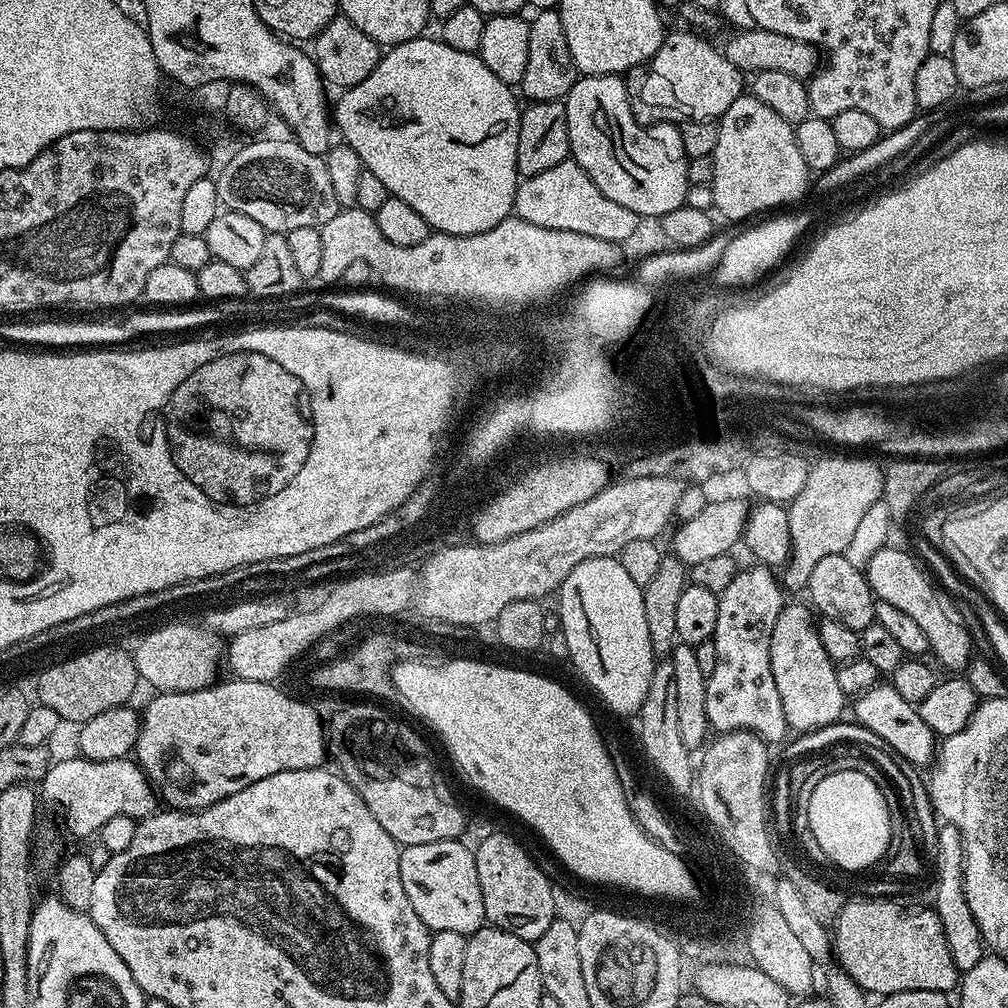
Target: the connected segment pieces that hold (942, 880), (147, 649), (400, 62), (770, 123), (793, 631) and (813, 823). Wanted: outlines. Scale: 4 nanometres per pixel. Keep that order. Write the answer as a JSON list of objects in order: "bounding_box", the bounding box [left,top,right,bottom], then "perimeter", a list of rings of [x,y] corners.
[{"bounding_box":[934,823,986,974],"perimeter":[[[945,823],[937,834],[938,844],[934,855],[936,861],[936,901],[934,907],[942,928],[946,934],[946,942],[950,946],[950,958],[954,958],[954,966],[961,974],[974,970],[978,962],[986,955],[986,945],[978,930],[978,922],[974,922],[974,914],[970,914],[970,906],[966,906],[964,897],[964,846],[960,832],[953,824]]]},{"bounding_box":[134,624,222,692],"perimeter":[[[168,624],[142,637],[134,649],[139,679],[144,684],[153,684],[160,692],[193,692],[209,687],[217,679],[216,671],[222,668],[222,640],[217,633],[201,628],[192,624]]]},{"bounding_box":[334,38,522,236],"perimeter":[[[439,38],[424,39],[407,40],[389,47],[381,55],[378,66],[374,66],[374,70],[370,70],[370,78],[362,78],[362,82],[358,82],[358,86],[345,88],[341,100],[334,104],[334,124],[345,134],[346,144],[349,144],[354,150],[354,154],[358,154],[358,158],[364,164],[367,172],[375,174],[386,185],[389,196],[407,202],[413,210],[418,210],[418,214],[422,214],[422,218],[426,218],[429,229],[459,236],[482,234],[486,230],[498,226],[498,222],[507,220],[514,212],[518,183],[516,171],[518,126],[522,108],[521,105],[516,105],[517,93],[506,82],[502,82],[502,78],[493,74],[486,67],[486,62],[480,60],[477,53],[454,50],[454,46],[445,44]]]},{"bounding_box":[711,94,810,222],"perimeter":[[[741,94],[734,102],[734,106],[730,106],[730,110],[726,110],[726,114],[719,117],[718,123],[720,125],[718,146],[714,146],[711,154],[714,162],[714,178],[711,186],[714,190],[717,213],[721,212],[728,222],[736,222],[732,220],[744,220],[755,212],[776,208],[779,204],[792,204],[795,200],[803,198],[804,191],[808,188],[810,173],[806,161],[798,151],[793,125],[778,118],[778,114],[770,110],[770,106],[762,106],[762,102],[758,102],[758,98],[750,94]]]},{"bounding_box":[770,603,846,734],"perimeter":[[[785,603],[770,638],[770,670],[774,674],[774,686],[778,686],[778,698],[782,698],[782,710],[789,729],[796,734],[835,724],[846,712],[846,697],[836,677],[837,665],[826,654],[822,638],[818,638],[818,620],[813,609],[804,604]]]},{"bounding_box":[808,770,891,872],"perimeter":[[[842,770],[841,773],[830,774],[829,777],[822,779],[810,795],[808,814],[810,831],[837,869],[849,868],[850,871],[856,872],[859,868],[868,868],[871,864],[876,866],[881,863],[891,840],[891,814],[888,812],[883,790],[866,774]]]}]

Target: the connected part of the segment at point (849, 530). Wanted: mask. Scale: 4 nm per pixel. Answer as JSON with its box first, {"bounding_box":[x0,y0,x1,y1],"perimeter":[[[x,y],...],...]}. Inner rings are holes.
{"bounding_box":[780,458,884,590],"perimeter":[[[824,458],[811,465],[808,471],[806,485],[795,496],[788,506],[788,521],[790,522],[792,553],[788,562],[783,567],[780,580],[787,590],[805,589],[809,582],[811,571],[822,558],[830,554],[842,554],[847,551],[856,527],[862,522],[862,517],[870,510],[871,506],[883,499],[884,471],[881,465],[877,465],[868,458]]]}

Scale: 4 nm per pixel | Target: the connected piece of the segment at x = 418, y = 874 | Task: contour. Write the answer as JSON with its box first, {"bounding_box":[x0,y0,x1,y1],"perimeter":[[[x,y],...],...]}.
{"bounding_box":[400,840,486,936],"perimeter":[[[460,840],[422,842],[422,846],[404,846],[400,849],[400,877],[402,890],[414,906],[414,914],[422,918],[432,932],[458,930],[471,936],[485,927],[486,917],[482,902],[482,886],[478,882],[476,854]]]}

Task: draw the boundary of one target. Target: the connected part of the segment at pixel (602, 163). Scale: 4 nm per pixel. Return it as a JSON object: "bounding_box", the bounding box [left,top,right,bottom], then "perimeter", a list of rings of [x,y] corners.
{"bounding_box":[563,75,688,218],"perimeter":[[[581,75],[569,90],[563,101],[566,110],[566,126],[570,138],[570,156],[582,170],[618,206],[626,206],[636,216],[662,218],[670,210],[685,207],[684,199],[688,193],[688,155],[684,153],[680,129],[674,123],[656,124],[653,128],[643,128],[632,113],[632,104],[628,101],[628,88],[619,75],[585,76]]]}

